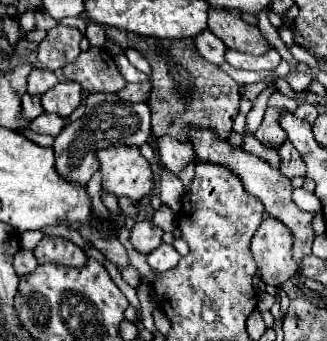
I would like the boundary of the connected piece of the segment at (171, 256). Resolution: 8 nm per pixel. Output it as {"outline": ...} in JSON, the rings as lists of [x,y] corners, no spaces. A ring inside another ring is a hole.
{"outline":[[[160,244],[152,254],[148,254],[148,264],[154,272],[166,272],[180,260],[180,254],[172,244]]]}

